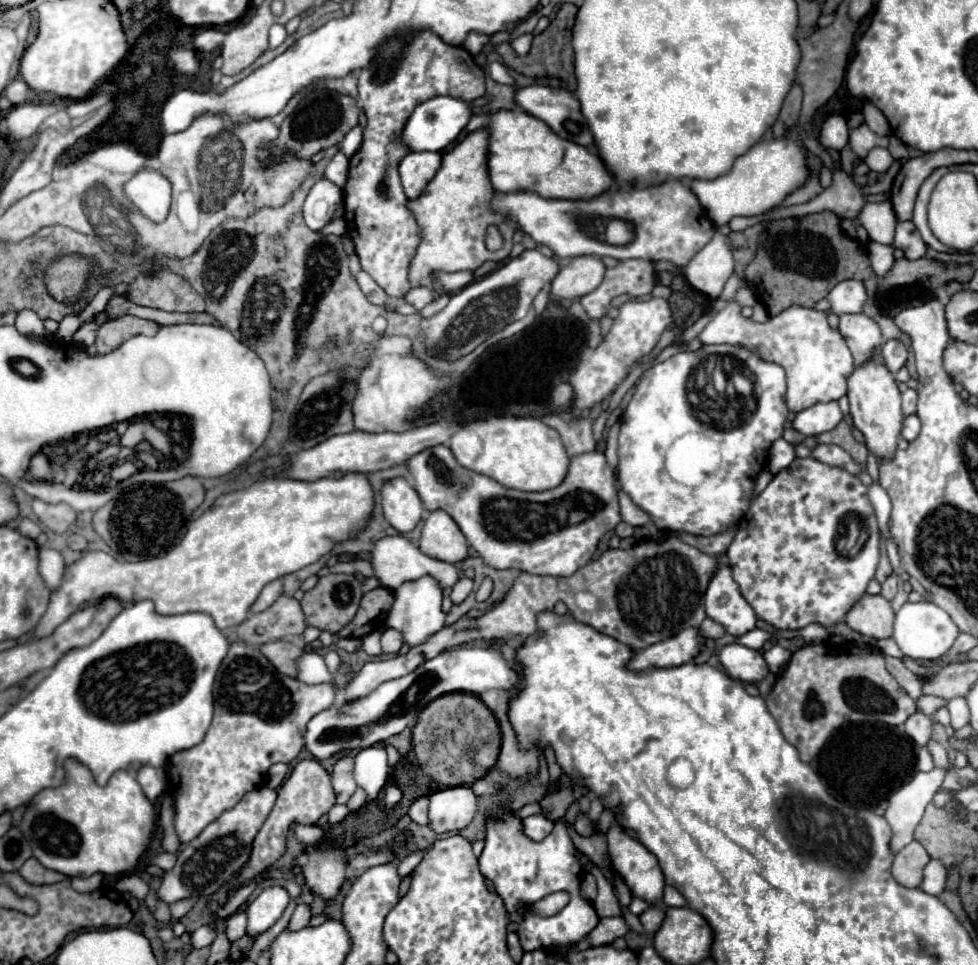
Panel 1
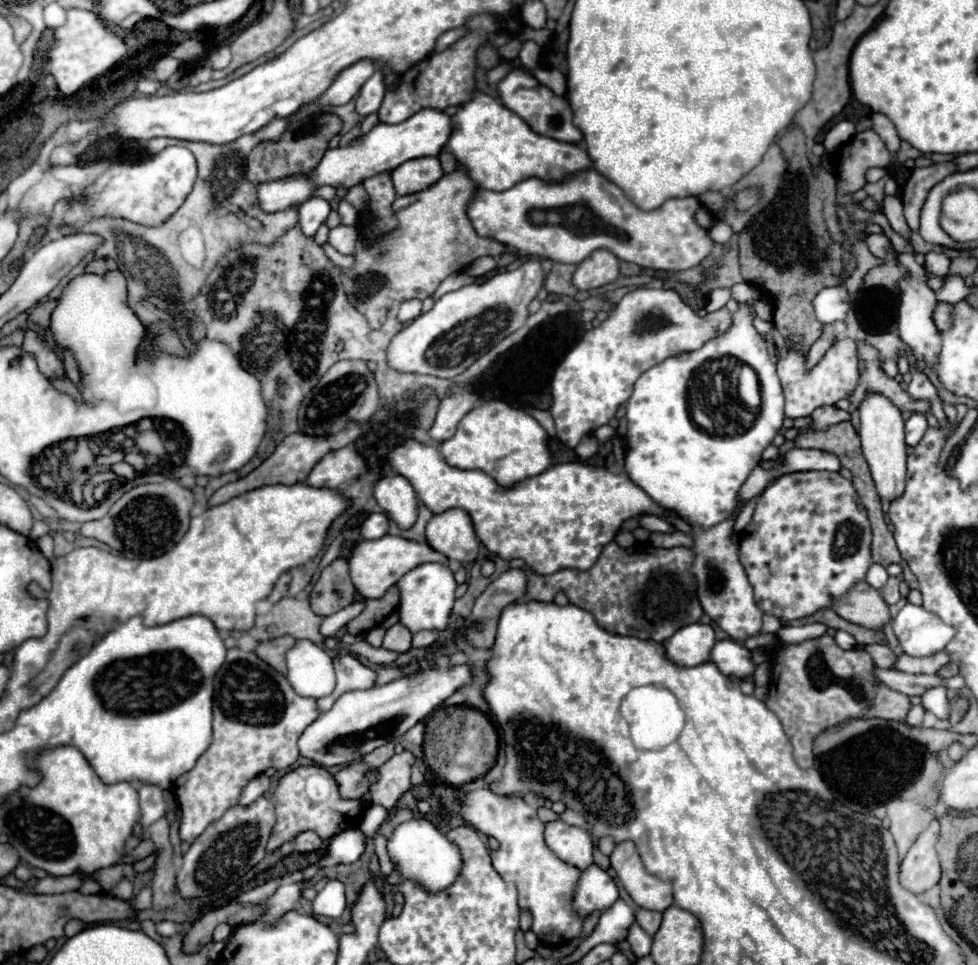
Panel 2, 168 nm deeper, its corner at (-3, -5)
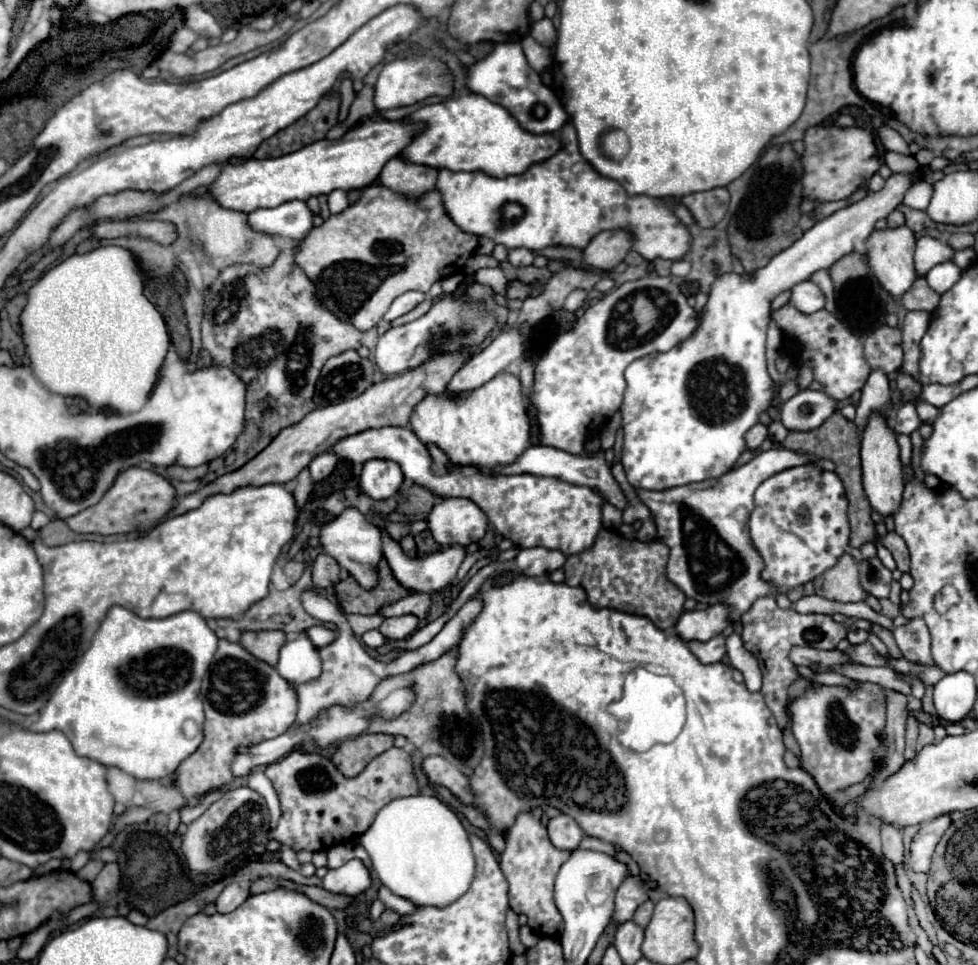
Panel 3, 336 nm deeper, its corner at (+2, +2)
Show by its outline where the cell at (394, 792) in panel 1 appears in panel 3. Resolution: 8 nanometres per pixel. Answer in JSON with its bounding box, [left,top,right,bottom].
[265,748,419,852]

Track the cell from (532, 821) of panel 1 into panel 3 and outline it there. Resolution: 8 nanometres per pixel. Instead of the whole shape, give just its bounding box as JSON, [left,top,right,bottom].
[547,814,583,850]

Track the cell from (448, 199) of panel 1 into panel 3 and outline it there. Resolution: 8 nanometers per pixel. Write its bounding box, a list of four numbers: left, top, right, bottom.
[295,184,479,330]

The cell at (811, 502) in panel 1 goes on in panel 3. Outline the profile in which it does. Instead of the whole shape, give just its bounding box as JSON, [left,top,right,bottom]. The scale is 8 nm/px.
[749,464,849,592]

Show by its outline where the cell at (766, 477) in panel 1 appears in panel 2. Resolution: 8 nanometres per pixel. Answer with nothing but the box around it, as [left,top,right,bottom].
[638,515,674,533]

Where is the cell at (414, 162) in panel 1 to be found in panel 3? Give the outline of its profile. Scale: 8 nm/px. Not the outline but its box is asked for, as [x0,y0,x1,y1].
[379,158,437,198]

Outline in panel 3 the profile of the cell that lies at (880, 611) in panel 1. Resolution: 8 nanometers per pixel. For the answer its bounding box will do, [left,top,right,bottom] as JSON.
[813,552,867,602]

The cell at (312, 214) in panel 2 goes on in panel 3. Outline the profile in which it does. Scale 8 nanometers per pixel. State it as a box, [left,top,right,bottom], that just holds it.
[247,200,313,240]

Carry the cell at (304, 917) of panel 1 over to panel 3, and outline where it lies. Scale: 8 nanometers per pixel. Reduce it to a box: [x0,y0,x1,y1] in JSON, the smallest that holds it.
[323,858,371,896]

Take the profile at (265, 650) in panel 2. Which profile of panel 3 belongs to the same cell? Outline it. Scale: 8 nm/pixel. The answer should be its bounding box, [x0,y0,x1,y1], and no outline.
[239,630,285,666]

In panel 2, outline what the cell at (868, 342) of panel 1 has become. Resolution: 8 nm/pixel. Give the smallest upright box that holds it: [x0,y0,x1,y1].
[852,341,930,413]

